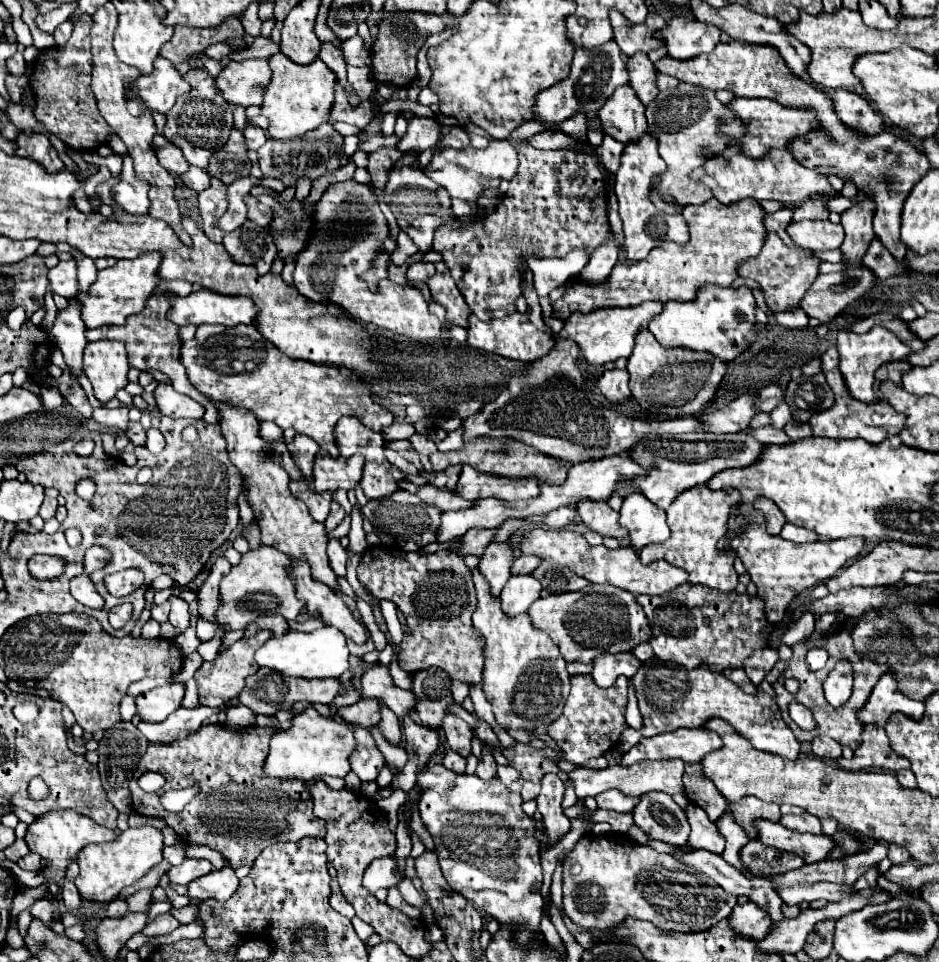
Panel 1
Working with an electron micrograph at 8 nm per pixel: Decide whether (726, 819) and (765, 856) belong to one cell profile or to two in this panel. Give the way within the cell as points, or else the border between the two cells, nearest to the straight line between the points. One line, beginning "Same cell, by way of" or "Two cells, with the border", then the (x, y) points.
Two cells, with the border (747, 872), (747, 869), (742, 865), (742, 862), (739, 860), (739, 850), (744, 845), (746, 845), (746, 843), (748, 843), (748, 841), (750, 840)

